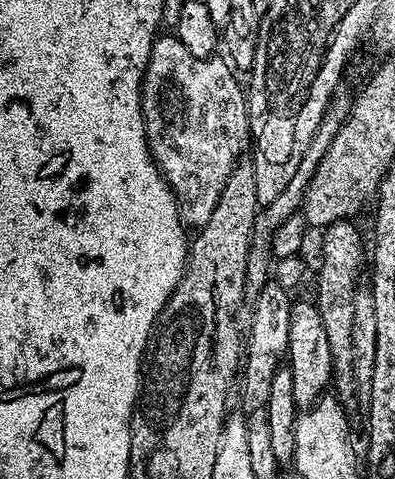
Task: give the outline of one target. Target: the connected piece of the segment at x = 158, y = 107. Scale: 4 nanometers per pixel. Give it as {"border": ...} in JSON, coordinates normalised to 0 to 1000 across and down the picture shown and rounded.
{"border":[[[441,73],[395,75],[392,96],[377,119],[377,132],[372,134],[372,146],[362,159],[362,190],[357,196],[357,209],[362,213],[362,255],[372,267],[372,303],[382,309],[382,324],[392,330],[392,340],[400,344],[403,355],[413,359],[413,372],[423,376],[423,384],[430,386],[435,399],[443,403],[443,418],[453,422],[453,451],[466,472],[509,474],[529,457],[529,449],[539,449],[539,432],[549,432],[549,415],[559,407],[565,397],[565,384],[577,365],[572,351],[554,353],[544,361],[544,370],[534,361],[524,361],[511,370],[509,363],[494,361],[484,370],[484,344],[567,344],[567,349],[582,349],[595,342],[618,326],[615,319],[628,317],[630,305],[638,301],[635,292],[635,259],[630,257],[630,240],[625,238],[625,198],[618,180],[605,180],[605,169],[597,146],[587,142],[582,134],[567,121],[554,121],[554,115],[537,115],[519,123],[499,123],[499,115],[489,115],[478,106],[478,98],[468,98],[468,90],[458,90],[451,77]]]}

